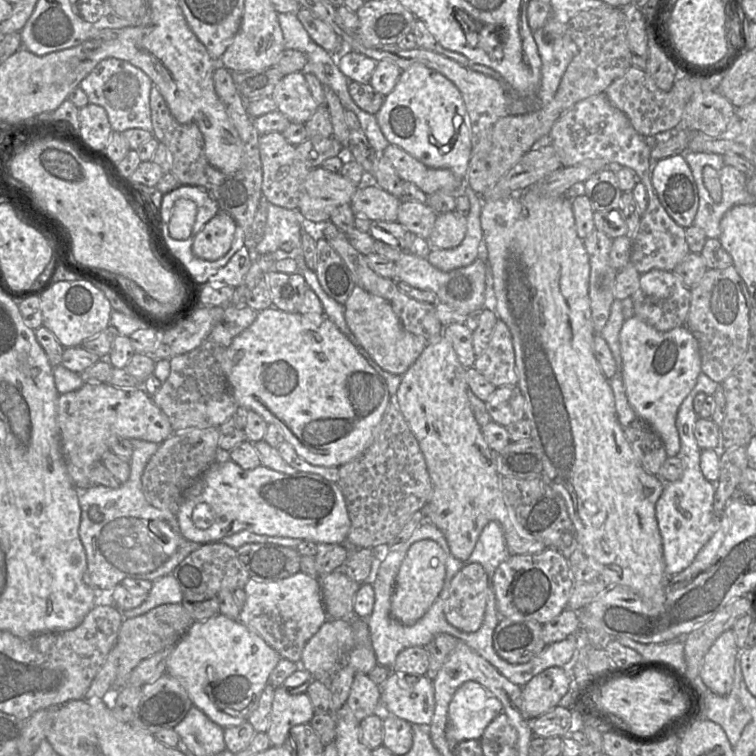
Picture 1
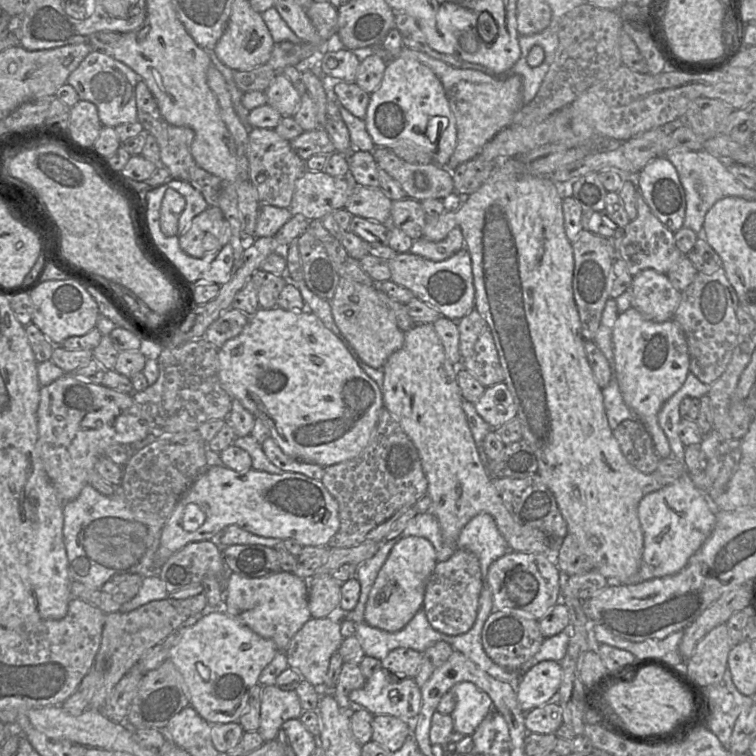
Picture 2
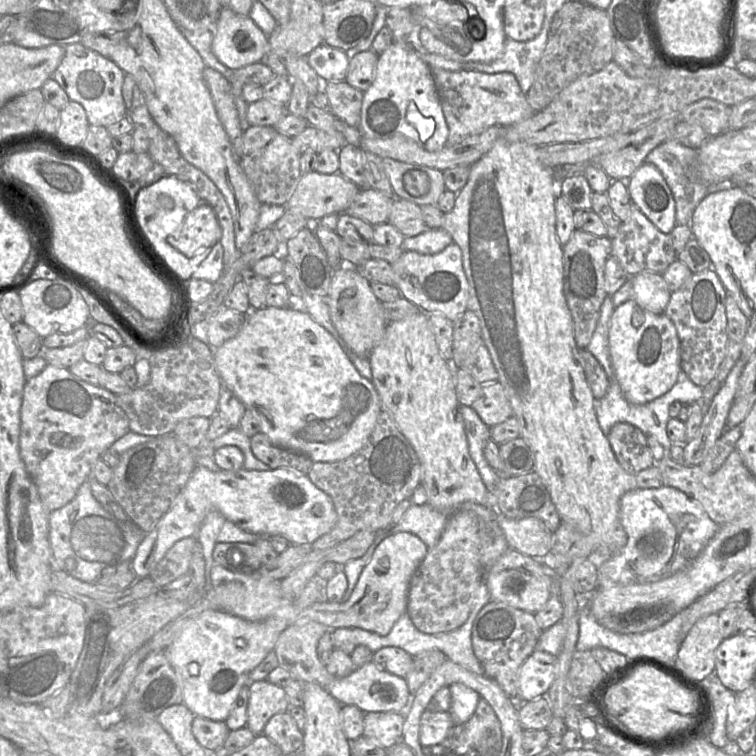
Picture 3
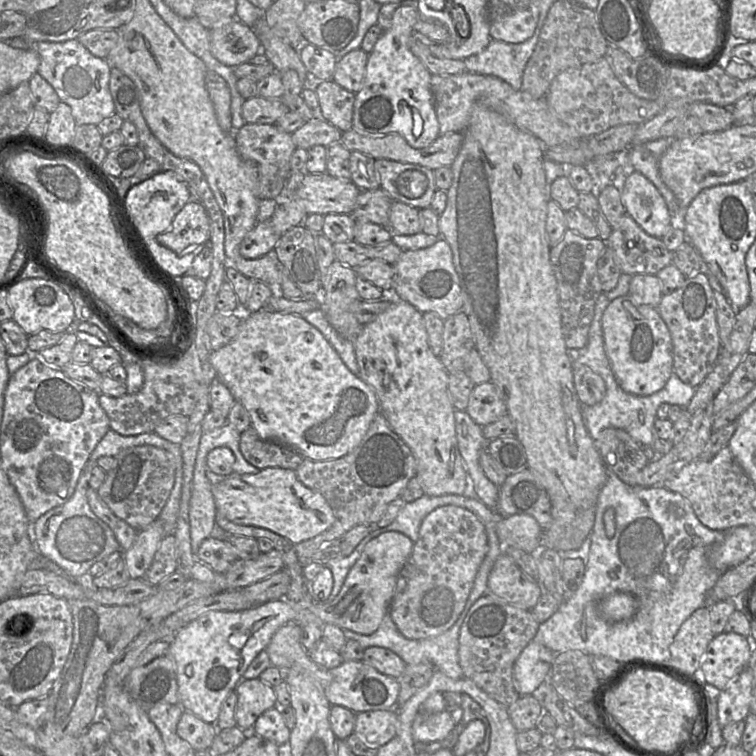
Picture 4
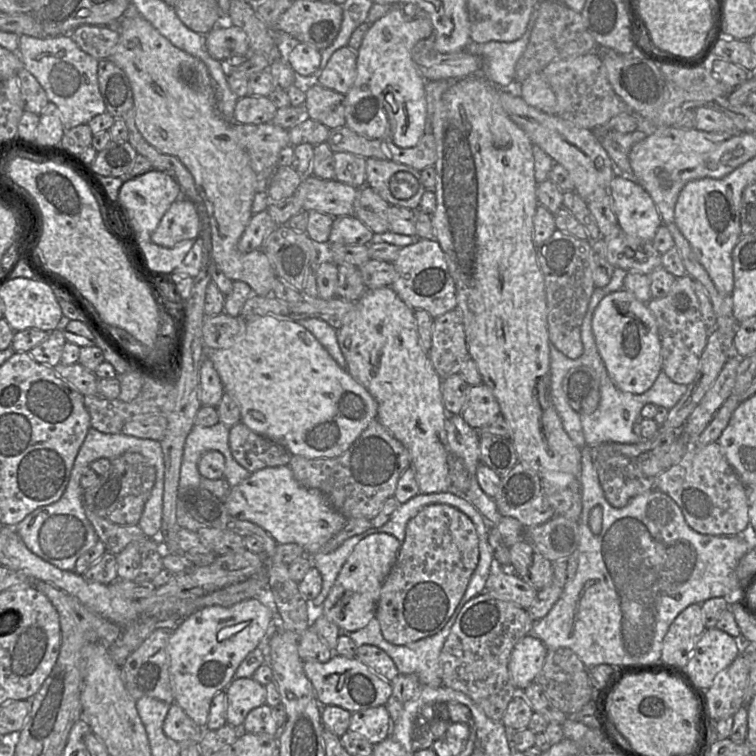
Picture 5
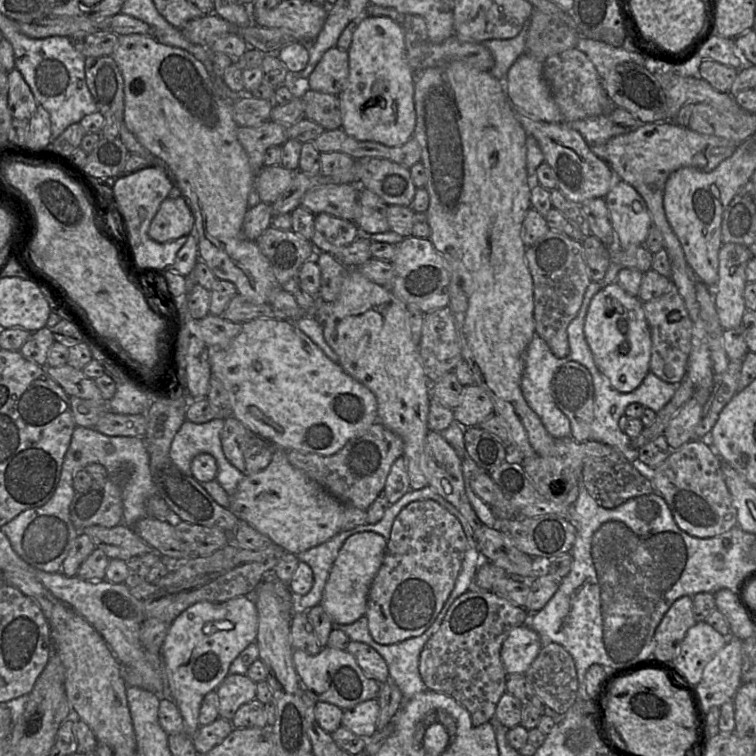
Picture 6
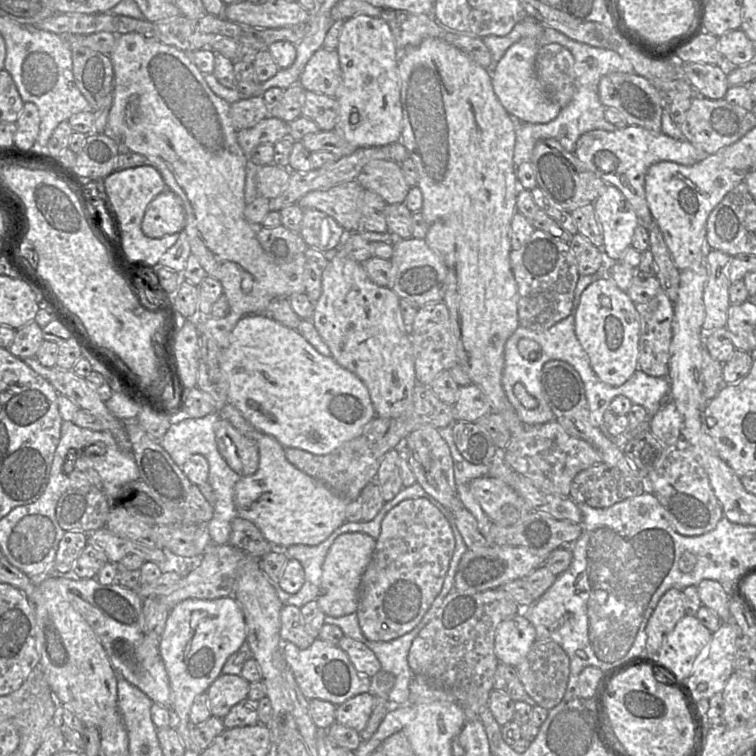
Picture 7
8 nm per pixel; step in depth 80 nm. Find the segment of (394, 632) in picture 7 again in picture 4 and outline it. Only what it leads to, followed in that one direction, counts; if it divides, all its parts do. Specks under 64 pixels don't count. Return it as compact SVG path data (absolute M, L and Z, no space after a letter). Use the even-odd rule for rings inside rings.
M444 505L422 521L418 539L396 582L388 615L406 638L437 636L453 626L465 608L476 574L488 551L483 523L471 511Z

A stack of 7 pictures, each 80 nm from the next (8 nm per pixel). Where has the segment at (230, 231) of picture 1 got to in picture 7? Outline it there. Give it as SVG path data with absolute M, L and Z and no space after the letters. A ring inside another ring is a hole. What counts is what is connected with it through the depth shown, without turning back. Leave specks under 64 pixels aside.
M169 189L148 204L141 222L143 234L151 239L179 234L185 228L185 213L180 198Z

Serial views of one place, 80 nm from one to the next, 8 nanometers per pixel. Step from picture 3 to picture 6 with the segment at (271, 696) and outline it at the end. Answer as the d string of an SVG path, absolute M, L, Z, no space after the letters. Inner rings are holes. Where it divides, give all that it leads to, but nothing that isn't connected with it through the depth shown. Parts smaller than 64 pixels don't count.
M228 675L215 690L219 698L220 718L231 721L243 704L254 700L256 698L256 684L246 675Z

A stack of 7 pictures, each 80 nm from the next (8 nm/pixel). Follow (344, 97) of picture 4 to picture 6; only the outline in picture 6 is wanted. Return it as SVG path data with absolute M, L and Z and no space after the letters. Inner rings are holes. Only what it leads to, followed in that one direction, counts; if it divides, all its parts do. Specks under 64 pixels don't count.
M304 88L302 92L305 118L325 130L341 128L341 104L338 95Z

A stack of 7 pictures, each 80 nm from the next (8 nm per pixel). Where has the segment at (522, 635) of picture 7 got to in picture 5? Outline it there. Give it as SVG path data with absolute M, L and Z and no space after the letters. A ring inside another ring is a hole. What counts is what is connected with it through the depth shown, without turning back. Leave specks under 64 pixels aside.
M532 634L521 638L513 647L508 670L514 686L523 691L541 671L548 648Z

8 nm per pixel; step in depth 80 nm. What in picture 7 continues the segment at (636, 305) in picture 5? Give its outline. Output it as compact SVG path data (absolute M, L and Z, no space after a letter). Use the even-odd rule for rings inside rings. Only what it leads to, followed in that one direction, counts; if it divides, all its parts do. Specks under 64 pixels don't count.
M610 277L594 281L582 292L575 312L575 334L600 380L621 386L638 369L640 316L636 304Z

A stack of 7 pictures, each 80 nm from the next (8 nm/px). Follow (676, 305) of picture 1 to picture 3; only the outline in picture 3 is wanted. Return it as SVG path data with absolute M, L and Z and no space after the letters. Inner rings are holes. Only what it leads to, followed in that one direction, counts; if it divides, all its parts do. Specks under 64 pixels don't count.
M640 272L632 278L633 299L643 310L654 314L664 314L672 292L662 274Z

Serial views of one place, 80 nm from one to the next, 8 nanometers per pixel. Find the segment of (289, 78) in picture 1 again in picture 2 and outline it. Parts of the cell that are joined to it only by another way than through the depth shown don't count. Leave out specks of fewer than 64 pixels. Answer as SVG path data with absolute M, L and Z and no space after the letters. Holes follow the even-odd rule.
M278 74L272 84L264 92L268 104L285 117L293 117L301 104L301 95L290 79Z

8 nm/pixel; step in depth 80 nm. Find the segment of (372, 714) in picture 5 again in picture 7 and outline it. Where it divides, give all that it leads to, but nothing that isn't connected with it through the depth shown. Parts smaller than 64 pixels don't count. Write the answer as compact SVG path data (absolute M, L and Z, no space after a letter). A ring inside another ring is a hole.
M368 692L358 694L337 705L336 721L359 733L366 727L373 705L374 696Z

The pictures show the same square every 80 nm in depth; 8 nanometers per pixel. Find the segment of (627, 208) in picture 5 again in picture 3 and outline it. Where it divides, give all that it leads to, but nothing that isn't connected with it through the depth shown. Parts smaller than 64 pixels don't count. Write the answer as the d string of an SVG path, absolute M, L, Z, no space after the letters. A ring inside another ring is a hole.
M644 163L627 178L631 202L665 234L677 225L673 194L660 170Z

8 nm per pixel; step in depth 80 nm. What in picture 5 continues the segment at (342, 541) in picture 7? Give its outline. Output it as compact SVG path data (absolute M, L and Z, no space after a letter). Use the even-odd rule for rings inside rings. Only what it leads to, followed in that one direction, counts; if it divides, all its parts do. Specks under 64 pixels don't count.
M387 533L371 534L360 540L342 566L318 613L343 630L356 631L364 628L375 618L381 587L396 560L401 543Z

